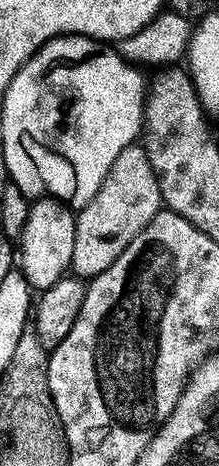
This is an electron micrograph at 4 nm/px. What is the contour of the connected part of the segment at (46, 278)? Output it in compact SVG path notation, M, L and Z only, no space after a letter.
M38 197L31 202L30 212L20 236L20 270L35 292L41 293L44 289L56 285L56 281L60 281L62 276L70 271L72 241L76 241L75 218L75 212L60 199Z

